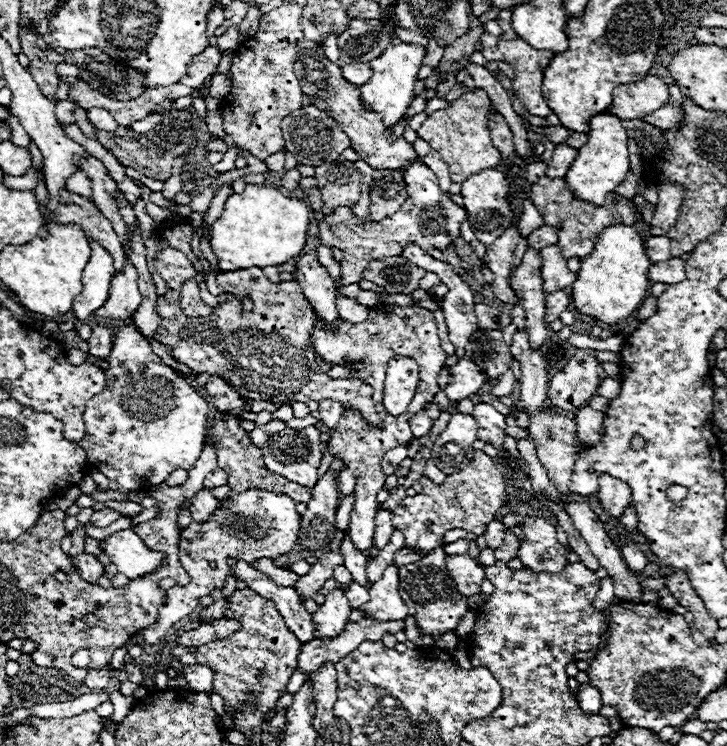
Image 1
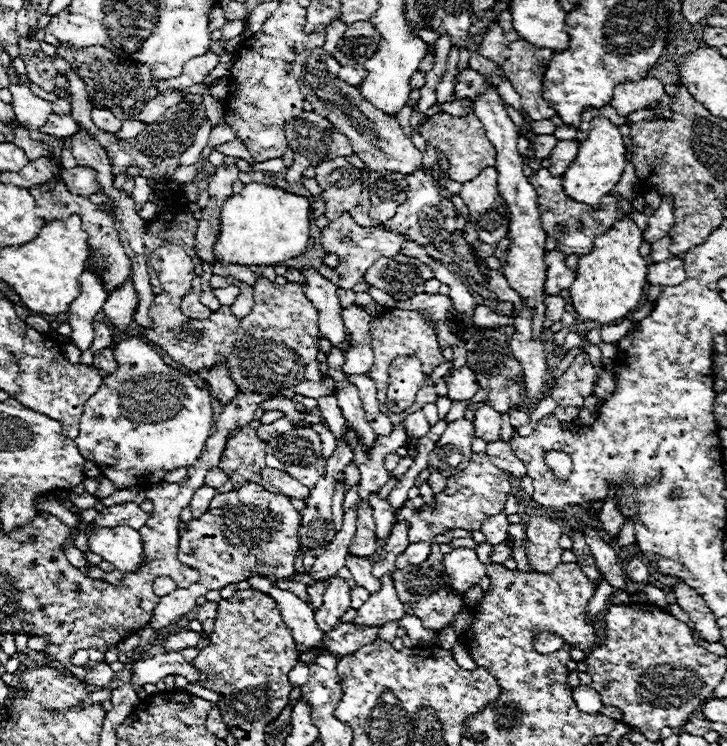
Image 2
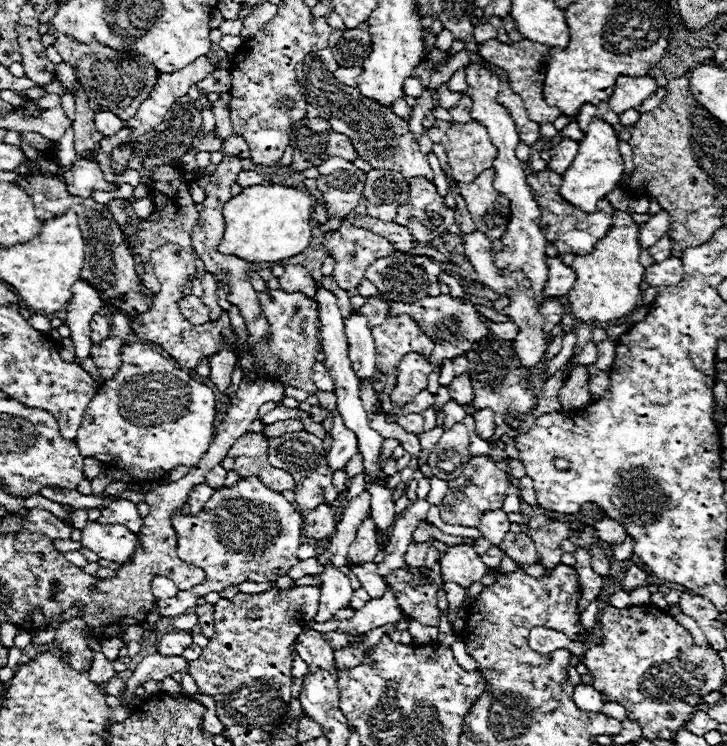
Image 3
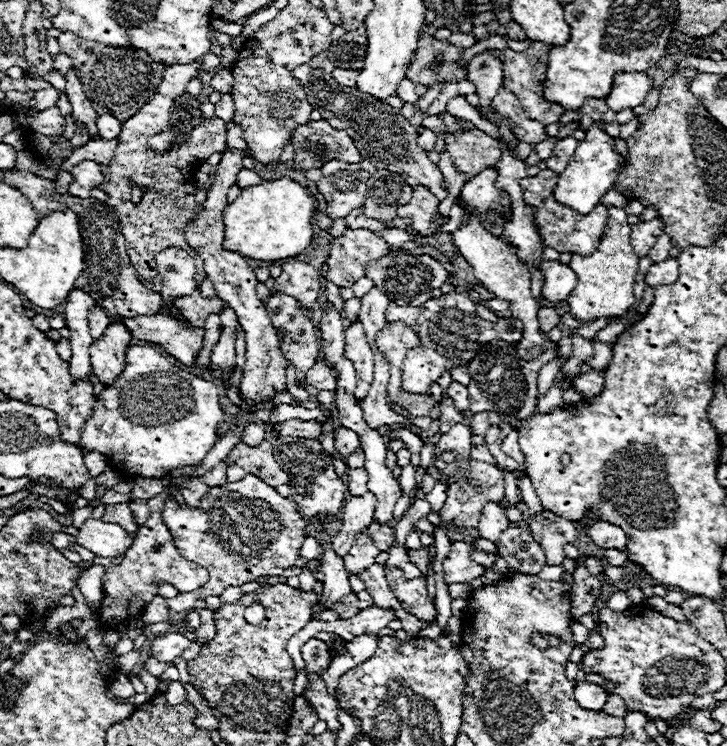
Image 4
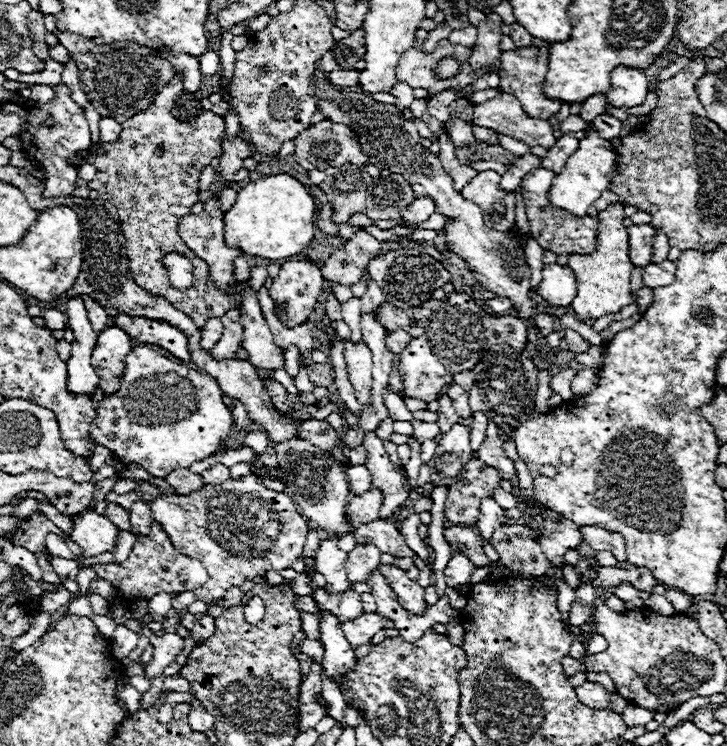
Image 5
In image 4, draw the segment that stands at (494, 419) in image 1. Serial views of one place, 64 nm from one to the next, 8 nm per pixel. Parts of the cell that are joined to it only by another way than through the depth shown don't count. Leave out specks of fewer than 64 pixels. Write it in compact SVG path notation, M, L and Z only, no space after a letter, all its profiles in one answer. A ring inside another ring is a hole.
M478 412L478 414L474 414L474 418L472 418L472 422L470 422L470 428L472 430L472 446L479 445L482 443L484 436L486 436L486 432L488 432L488 428L490 428L490 420L488 420L488 414L486 412Z

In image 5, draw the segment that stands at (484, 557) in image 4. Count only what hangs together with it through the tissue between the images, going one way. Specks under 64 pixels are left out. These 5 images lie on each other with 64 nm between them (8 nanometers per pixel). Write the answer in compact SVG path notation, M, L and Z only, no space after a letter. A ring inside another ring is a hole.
M446 522L446 528L444 528L444 538L446 542L450 544L450 550L452 554L454 552L460 552L464 554L476 568L482 568L486 566L490 560L486 558L482 546L484 546L484 538L480 534L476 534L474 530L464 530L464 524L450 524Z

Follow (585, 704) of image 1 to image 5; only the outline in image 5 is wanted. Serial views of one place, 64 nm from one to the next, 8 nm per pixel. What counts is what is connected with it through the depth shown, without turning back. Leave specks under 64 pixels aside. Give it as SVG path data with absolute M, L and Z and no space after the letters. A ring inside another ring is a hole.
M586 682L582 686L576 688L580 702L588 704L590 708L608 708L610 704L610 694L606 692L606 688L602 684L596 682Z

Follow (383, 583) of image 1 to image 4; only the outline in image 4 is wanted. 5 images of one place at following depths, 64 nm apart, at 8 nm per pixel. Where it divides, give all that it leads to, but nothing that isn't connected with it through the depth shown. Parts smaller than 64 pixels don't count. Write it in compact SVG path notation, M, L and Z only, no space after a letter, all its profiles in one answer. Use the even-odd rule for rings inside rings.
M376 606L358 612L350 620L334 620L334 622L318 622L318 620L312 620L306 628L302 628L296 636L290 638L290 642L288 642L288 654L290 656L298 654L300 652L300 646L308 638L312 638L316 632L334 632L334 634L342 636L346 642L352 642L358 636L376 634L378 630L382 630L384 626L388 626L388 622L392 622L392 620L396 620L396 616L392 612L380 610Z

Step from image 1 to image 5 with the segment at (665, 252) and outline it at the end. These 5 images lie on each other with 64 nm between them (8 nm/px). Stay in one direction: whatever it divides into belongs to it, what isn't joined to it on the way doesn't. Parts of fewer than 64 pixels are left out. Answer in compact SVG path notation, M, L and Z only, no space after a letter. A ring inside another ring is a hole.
M658 232L654 236L654 244L652 244L652 262L664 262L668 258L668 250L670 250L668 238Z

